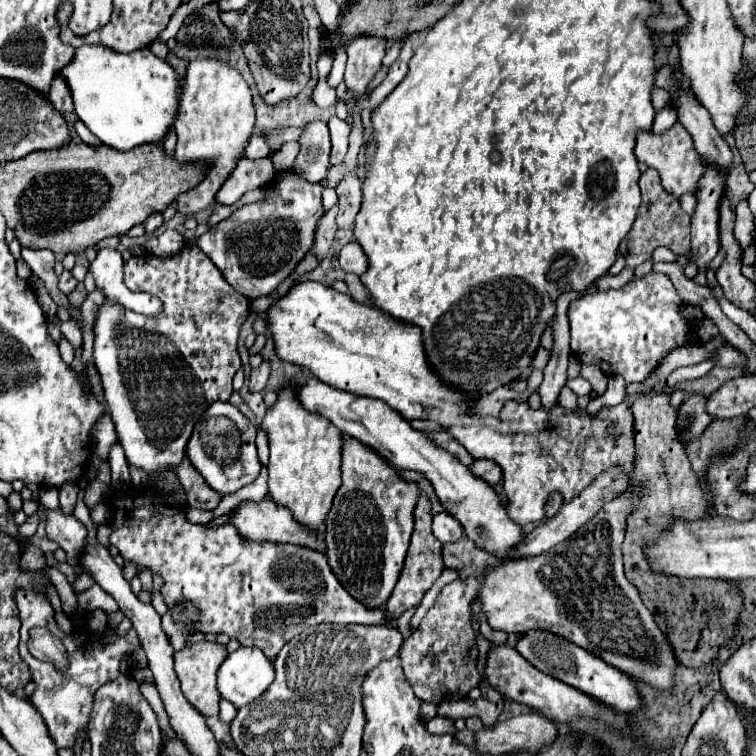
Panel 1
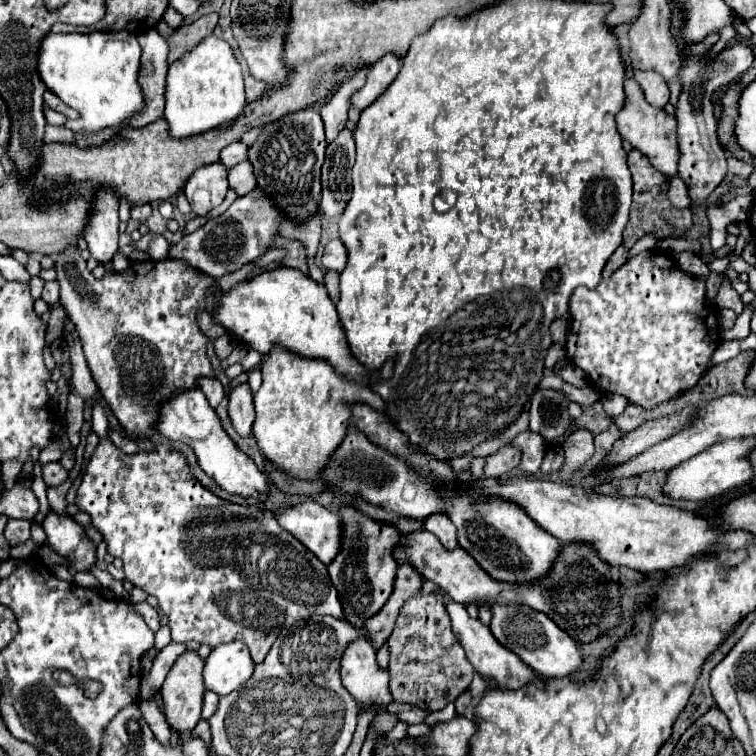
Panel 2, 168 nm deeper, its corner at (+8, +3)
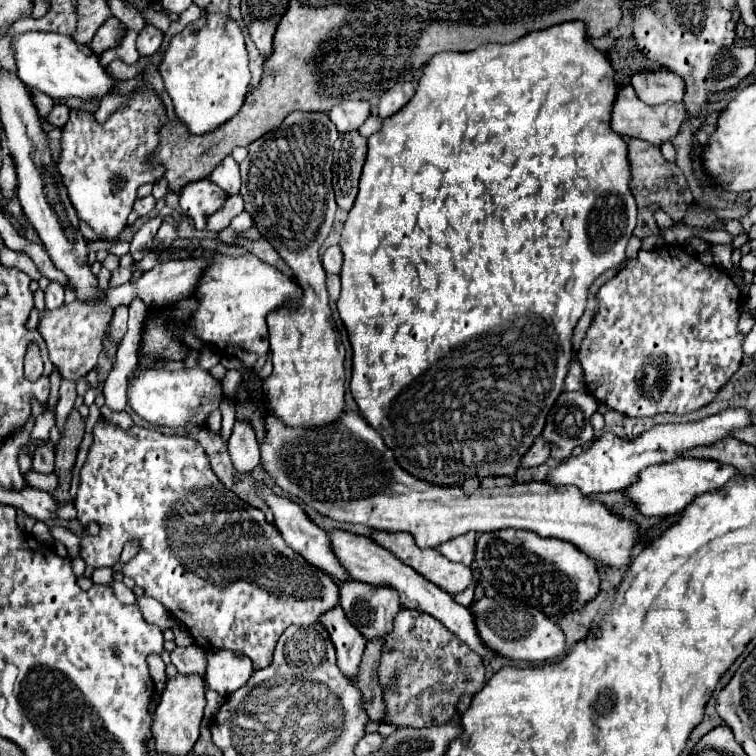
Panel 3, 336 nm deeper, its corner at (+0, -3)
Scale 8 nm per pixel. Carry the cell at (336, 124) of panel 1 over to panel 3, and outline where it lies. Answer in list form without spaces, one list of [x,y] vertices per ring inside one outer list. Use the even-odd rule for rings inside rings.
[[[343,102],[329,112],[339,132],[357,130],[369,116],[369,102]]]

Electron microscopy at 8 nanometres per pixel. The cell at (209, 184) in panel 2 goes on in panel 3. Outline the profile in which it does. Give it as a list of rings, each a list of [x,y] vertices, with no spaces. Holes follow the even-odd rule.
[[[209,180],[189,182],[179,190],[179,206],[187,216],[193,218],[197,230],[205,230],[207,216],[217,212],[225,200],[225,192],[209,184]]]

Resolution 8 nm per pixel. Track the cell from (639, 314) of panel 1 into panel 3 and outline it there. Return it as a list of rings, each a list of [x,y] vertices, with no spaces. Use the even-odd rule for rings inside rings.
[[[657,248],[653,252],[639,250],[635,258],[627,258],[619,272],[607,280],[599,292],[599,312],[577,352],[583,368],[587,390],[611,410],[631,418],[657,414],[689,414],[709,404],[727,380],[739,370],[743,360],[743,340],[737,322],[741,316],[741,292],[727,272],[717,266],[703,264],[695,254],[681,248]],[[649,364],[659,364],[653,374],[663,376],[661,400],[653,400],[655,384],[643,382]]]

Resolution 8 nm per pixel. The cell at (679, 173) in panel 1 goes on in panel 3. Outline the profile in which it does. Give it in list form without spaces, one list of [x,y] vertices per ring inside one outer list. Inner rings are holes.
[[[621,86],[617,90],[613,110],[611,110],[611,128],[621,136],[641,138],[641,140],[647,140],[647,142],[659,146],[661,142],[671,140],[677,134],[685,116],[687,116],[687,110],[685,110],[683,102],[663,102],[657,106],[647,106],[647,104],[637,100],[631,86]]]

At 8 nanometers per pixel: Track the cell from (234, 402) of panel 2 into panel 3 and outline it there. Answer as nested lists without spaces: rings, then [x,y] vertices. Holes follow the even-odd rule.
[[[235,422],[229,438],[229,454],[237,472],[251,472],[259,466],[259,444],[253,428],[247,422]]]

